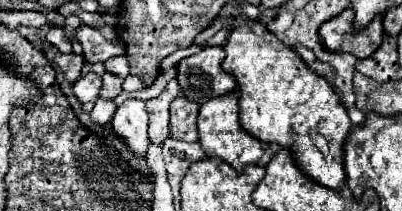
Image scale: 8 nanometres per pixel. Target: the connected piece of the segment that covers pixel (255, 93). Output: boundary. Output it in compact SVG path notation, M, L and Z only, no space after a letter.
M248 17L234 19L234 27L228 33L224 53L226 53L226 57L222 61L222 69L238 81L240 125L252 137L256 137L264 143L278 143L280 147L292 149L296 163L312 179L320 181L326 187L342 189L344 177L346 177L344 175L344 141L352 129L352 123L350 123L346 107L342 105L334 87L328 85L324 77L316 75L292 47L284 45L260 21L252 21Z

